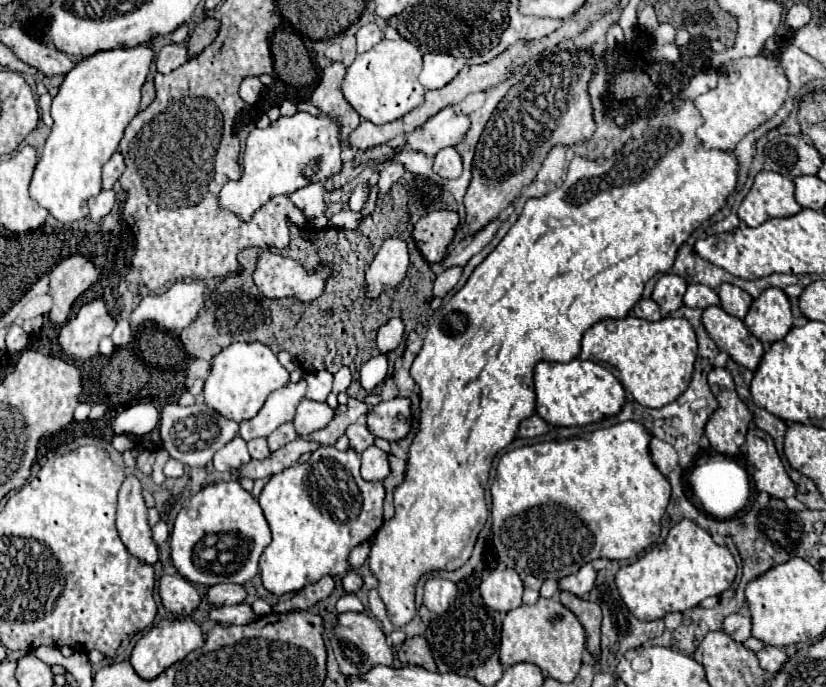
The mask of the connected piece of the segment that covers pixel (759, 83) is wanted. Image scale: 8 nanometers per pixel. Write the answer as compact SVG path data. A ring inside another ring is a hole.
M740 57L726 61L718 69L718 87L696 97L694 105L704 117L698 137L708 149L734 149L750 131L770 121L788 99L786 71L778 59L770 57Z

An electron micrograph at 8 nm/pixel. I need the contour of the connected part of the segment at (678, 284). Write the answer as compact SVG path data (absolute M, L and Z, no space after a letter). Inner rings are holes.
M666 273L658 279L652 299L660 305L662 317L668 317L672 311L676 311L684 305L682 297L684 297L686 287L688 287L688 283L680 275L674 275L674 273Z

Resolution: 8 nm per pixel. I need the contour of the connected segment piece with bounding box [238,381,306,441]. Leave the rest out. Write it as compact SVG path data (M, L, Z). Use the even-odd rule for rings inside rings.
M304 381L288 383L284 389L274 391L254 419L240 423L238 437L242 437L244 441L252 441L256 437L268 437L276 427L294 419L296 407L304 399L304 393L306 393Z

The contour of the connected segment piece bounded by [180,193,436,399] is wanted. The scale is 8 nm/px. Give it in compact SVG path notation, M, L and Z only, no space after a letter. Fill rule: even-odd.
M392 193L386 197L378 197L376 211L368 217L364 217L358 225L358 229L300 229L296 225L290 225L290 245L286 253L300 261L304 267L312 269L324 261L334 265L334 277L326 283L326 291L320 299L304 305L298 299L266 299L264 295L258 295L258 301L246 301L244 307L242 301L232 299L232 275L218 283L216 291L212 293L206 307L200 311L198 319L188 325L180 333L180 341L190 357L202 357L202 359L214 359L224 347L230 347L232 341L238 343L254 343L260 341L268 345L274 353L288 351L292 357L298 359L300 367L308 373L320 371L322 367L328 369L332 375L340 367L348 367L352 371L352 383L348 387L348 397L364 399L368 391L362 389L358 381L360 367L380 355L380 349L376 345L376 333L378 329L388 323L390 319L398 317L406 325L406 333L402 343L386 353L388 361L394 363L406 345L406 335L414 331L418 325L424 323L430 301L432 301L432 285L434 285L434 271L420 255L416 241L412 239L410 231L410 217L406 211L396 205L396 199L392 203ZM388 237L400 237L408 243L410 251L410 269L402 283L398 283L392 289L384 289L376 299L370 299L366 295L366 269L370 267L372 259L376 257L380 245Z

